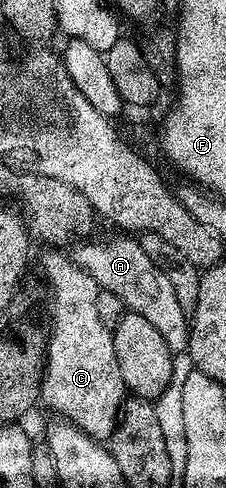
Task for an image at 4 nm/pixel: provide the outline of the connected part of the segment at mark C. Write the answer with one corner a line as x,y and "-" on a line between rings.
50,252
54,254
46,254
42,258
42,274
46,277
46,282
50,285
50,314
54,317
54,323
49,323
48,326
48,341
46,343
46,368
42,371
42,393
40,395
41,401
47,402
52,409
55,410
55,415
61,416
65,421
73,424
82,430
88,437
95,440
109,439
111,432
116,428
118,423
118,416
122,413
122,403
128,397
128,391
124,380
120,376
120,364
116,364
116,348
114,347
114,336
111,330
104,328
104,323
100,321
100,315
96,313
96,296
99,288
96,280
92,280
92,276
88,276
88,272
84,272
78,267
78,263
74,261
73,257
62,255
62,252

